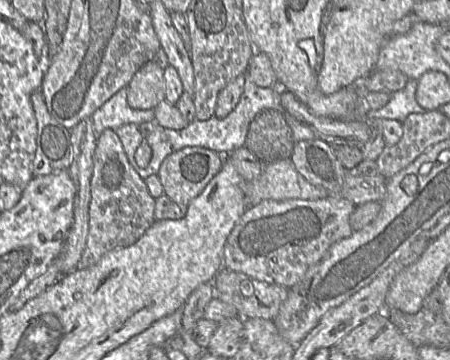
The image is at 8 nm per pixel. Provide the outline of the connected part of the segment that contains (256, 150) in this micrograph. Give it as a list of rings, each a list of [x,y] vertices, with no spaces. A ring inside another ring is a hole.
[[[273,108],[264,109],[250,123],[245,147],[262,164],[291,158],[294,138],[284,114]]]

